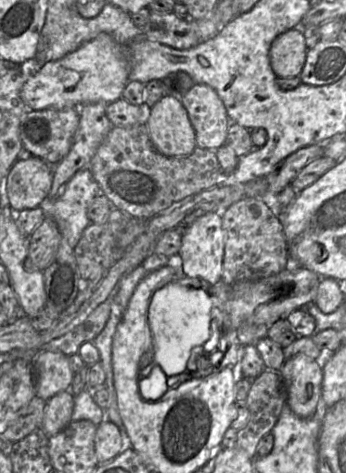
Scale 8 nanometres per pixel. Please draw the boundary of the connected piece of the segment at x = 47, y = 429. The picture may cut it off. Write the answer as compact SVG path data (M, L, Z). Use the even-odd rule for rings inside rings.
M67 390L57 393L47 401L42 429L49 437L62 431L72 421L74 397Z

